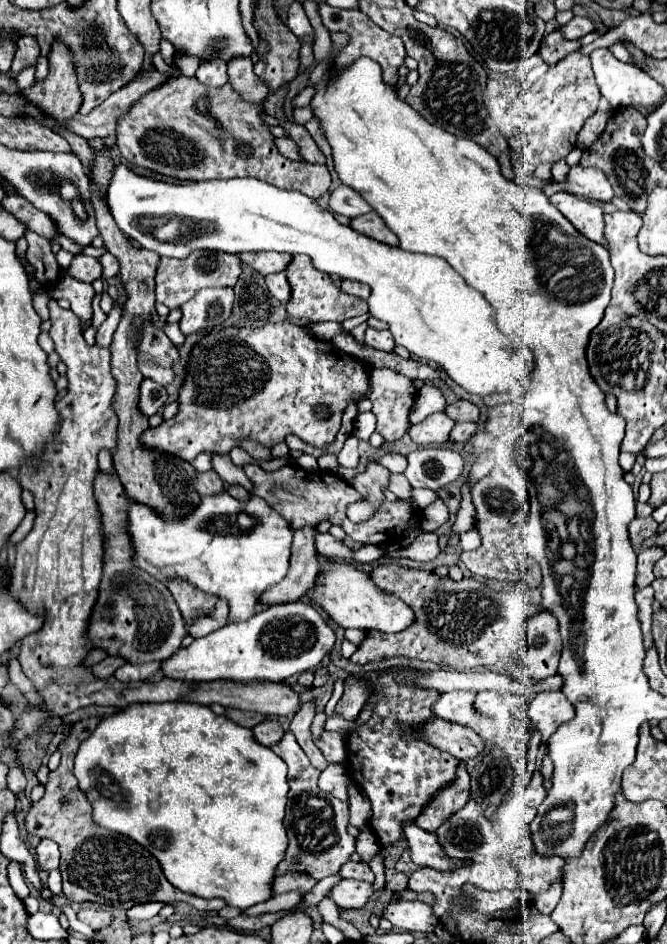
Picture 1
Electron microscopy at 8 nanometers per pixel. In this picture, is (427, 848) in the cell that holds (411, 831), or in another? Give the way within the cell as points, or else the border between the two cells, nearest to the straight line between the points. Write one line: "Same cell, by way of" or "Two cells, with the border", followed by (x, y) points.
Same cell, by way of (422, 850)

